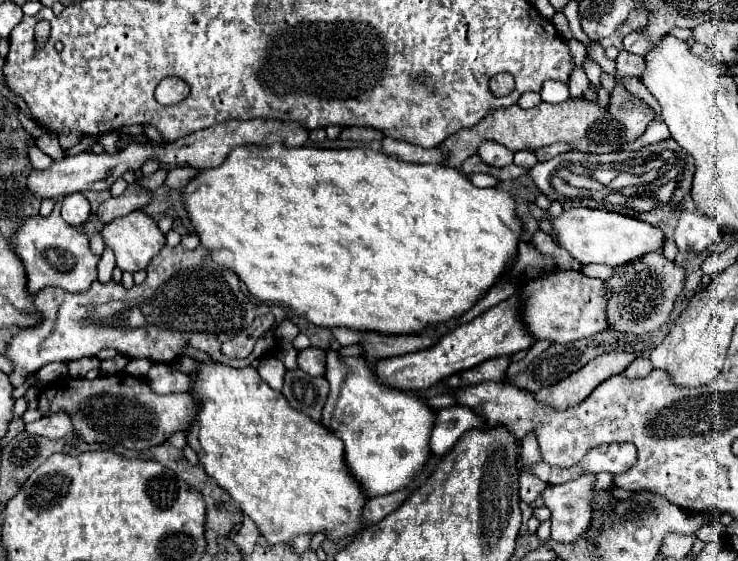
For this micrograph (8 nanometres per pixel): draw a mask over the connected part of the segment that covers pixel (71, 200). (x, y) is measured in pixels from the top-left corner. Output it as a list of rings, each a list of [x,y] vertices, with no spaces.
[[[72,193],[62,199],[62,219],[72,227],[82,225],[88,219],[90,211],[90,203],[82,193]]]

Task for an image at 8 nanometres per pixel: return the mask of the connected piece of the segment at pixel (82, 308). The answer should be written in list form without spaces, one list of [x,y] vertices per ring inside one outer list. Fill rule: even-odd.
[[[182,245],[164,247],[152,259],[152,263],[146,267],[146,273],[148,273],[148,277],[140,287],[132,287],[132,289],[124,291],[124,299],[102,303],[102,305],[84,305],[84,299],[78,299],[78,297],[86,297],[86,291],[70,293],[60,287],[44,287],[44,289],[36,291],[32,297],[34,297],[34,309],[36,309],[36,313],[40,313],[40,321],[32,327],[22,327],[10,339],[8,349],[4,353],[14,365],[12,373],[8,377],[12,387],[20,387],[40,367],[44,367],[52,361],[76,361],[82,357],[94,357],[102,349],[110,349],[110,347],[130,359],[148,357],[154,363],[170,363],[178,357],[178,349],[190,345],[194,349],[206,351],[212,359],[216,359],[220,363],[232,363],[222,353],[222,345],[226,341],[230,341],[232,337],[236,337],[238,333],[242,333],[242,329],[250,327],[254,317],[272,313],[276,317],[276,323],[284,319],[282,307],[264,305],[264,303],[258,307],[256,303],[252,303],[248,293],[242,291],[240,279],[236,279],[236,275],[230,271],[222,271],[222,267],[218,267],[206,255],[204,247],[198,247],[194,251],[188,251]],[[138,313],[142,315],[140,325],[138,325],[138,317],[136,317]]]

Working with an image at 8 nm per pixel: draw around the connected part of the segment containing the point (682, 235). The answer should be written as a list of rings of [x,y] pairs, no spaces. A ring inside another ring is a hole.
[[[682,209],[678,225],[674,229],[674,241],[682,253],[686,251],[700,253],[712,247],[714,243],[720,243],[722,233],[712,217],[702,215],[698,211]]]

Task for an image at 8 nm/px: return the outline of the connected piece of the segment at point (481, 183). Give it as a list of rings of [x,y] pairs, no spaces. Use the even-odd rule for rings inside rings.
[[[472,173],[472,175],[466,175],[468,177],[468,181],[472,183],[472,185],[476,185],[476,187],[494,187],[496,183],[498,183],[498,179],[492,179],[490,175],[486,175],[486,173]]]

